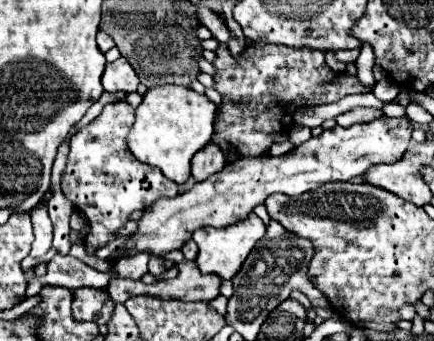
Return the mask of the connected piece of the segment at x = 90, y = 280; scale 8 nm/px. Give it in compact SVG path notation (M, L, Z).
M57 253L47 263L47 274L43 277L36 276L28 283L25 297L20 299L20 302L37 295L41 285L63 285L69 289L77 289L77 287L105 289L109 279L111 279L109 273L99 273L95 269L89 269L83 261L79 261L71 255Z

